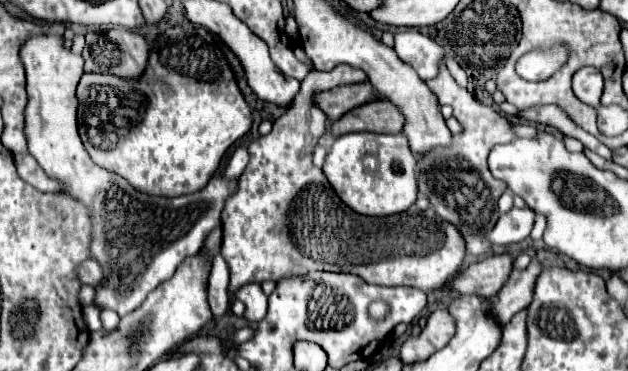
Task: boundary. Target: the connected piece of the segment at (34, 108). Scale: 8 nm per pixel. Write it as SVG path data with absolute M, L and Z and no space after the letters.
M38 34L22 44L20 58L26 70L26 134L30 154L50 178L66 184L66 194L86 204L94 226L92 256L102 264L106 274L104 284L96 288L96 306L126 316L152 290L170 280L188 256L202 250L208 234L220 226L220 212L226 198L236 190L236 182L210 178L202 190L176 198L136 190L122 176L96 166L78 136L76 86L84 74L82 54L68 50L62 36Z

